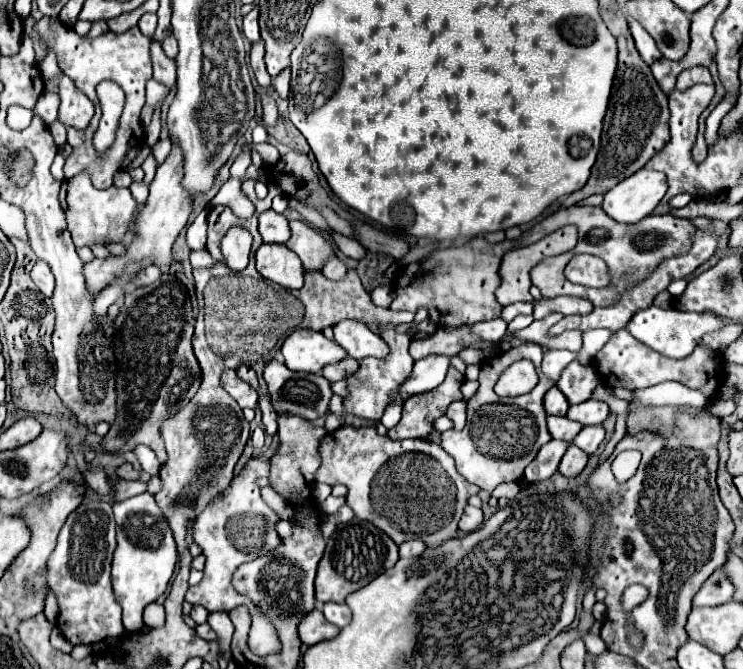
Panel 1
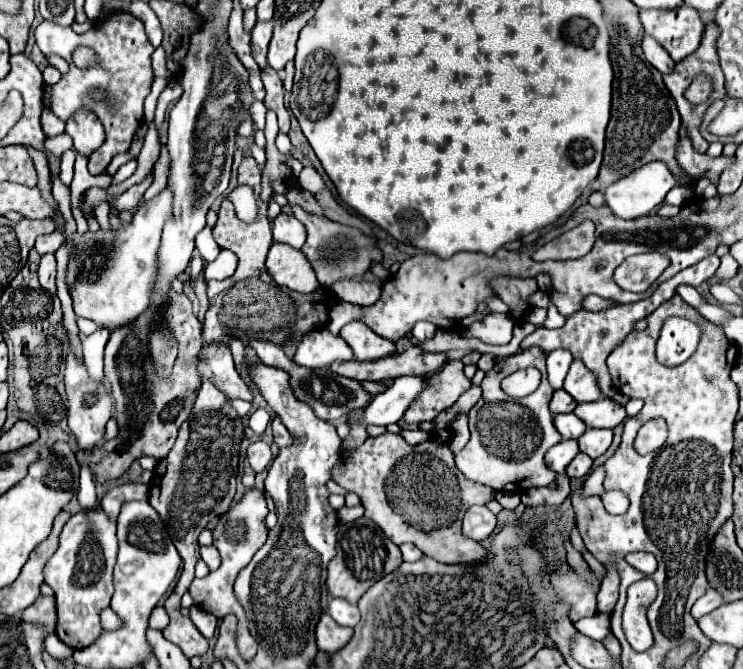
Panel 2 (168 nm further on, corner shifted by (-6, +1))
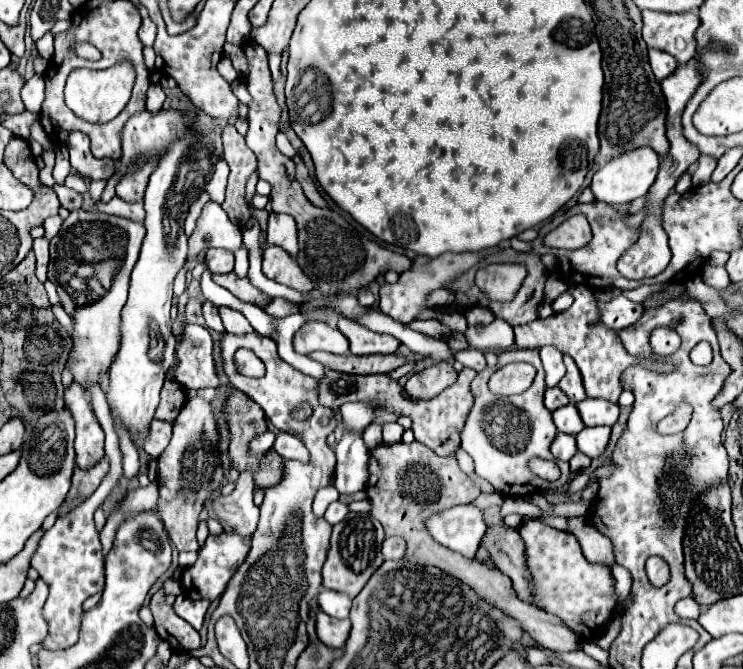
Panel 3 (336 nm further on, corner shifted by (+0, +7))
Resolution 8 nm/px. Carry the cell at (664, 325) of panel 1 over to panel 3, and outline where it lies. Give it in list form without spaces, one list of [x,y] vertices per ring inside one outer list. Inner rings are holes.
[[[657,328],[657,330],[653,332],[651,346],[653,346],[653,352],[659,354],[659,356],[669,356],[669,354],[673,354],[679,344],[681,344],[681,338],[677,336],[675,330]]]

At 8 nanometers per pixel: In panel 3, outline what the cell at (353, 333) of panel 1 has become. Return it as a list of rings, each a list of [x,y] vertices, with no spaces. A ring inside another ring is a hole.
[[[341,318],[337,322],[337,328],[341,332],[345,332],[347,340],[351,342],[351,354],[357,354],[357,356],[395,354],[401,346],[401,342],[397,338],[393,338],[389,334],[377,334],[349,318]]]

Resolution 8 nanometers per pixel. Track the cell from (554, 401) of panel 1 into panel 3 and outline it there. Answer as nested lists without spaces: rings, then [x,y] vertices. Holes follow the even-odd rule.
[[[547,388],[547,392],[545,392],[545,406],[547,406],[547,410],[555,412],[557,408],[563,408],[567,404],[569,404],[569,400],[561,392],[561,388]]]

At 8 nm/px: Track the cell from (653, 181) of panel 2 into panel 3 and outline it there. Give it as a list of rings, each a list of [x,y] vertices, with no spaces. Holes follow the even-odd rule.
[[[637,148],[633,152],[623,152],[621,156],[615,156],[593,174],[591,190],[595,194],[595,200],[605,204],[629,204],[631,200],[645,196],[655,182],[659,164],[659,156],[657,152],[653,152],[653,148]]]

